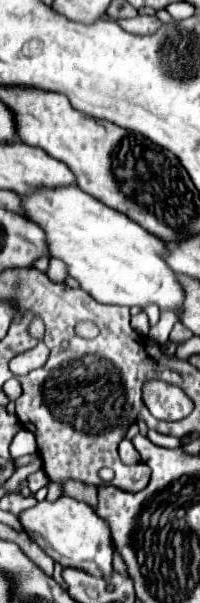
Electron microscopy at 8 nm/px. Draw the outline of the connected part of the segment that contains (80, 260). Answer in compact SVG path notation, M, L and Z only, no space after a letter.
M78 186L74 188L52 188L42 192L34 192L34 196L22 196L22 204L26 208L28 220L40 224L50 240L50 254L60 258L68 264L70 276L80 282L80 286L92 294L102 304L116 304L116 306L138 306L146 308L156 304L160 312L174 312L178 318L184 312L184 290L176 276L176 272L168 266L164 256L168 254L164 244L150 232L146 232L140 224L132 222L128 216L104 206L96 198L82 192Z

